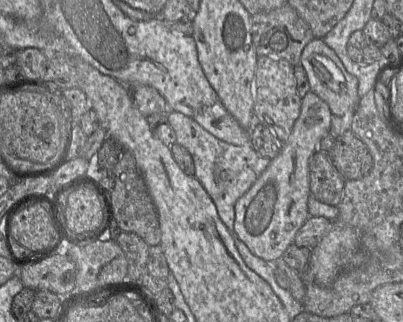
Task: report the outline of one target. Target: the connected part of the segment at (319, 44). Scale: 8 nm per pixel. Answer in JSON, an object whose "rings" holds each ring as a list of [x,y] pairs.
{"rings":[[[314,38],[305,46],[300,63],[306,71],[310,90],[328,104],[333,115],[341,116],[356,110],[360,100],[358,79],[345,69],[336,53],[322,39]]]}

